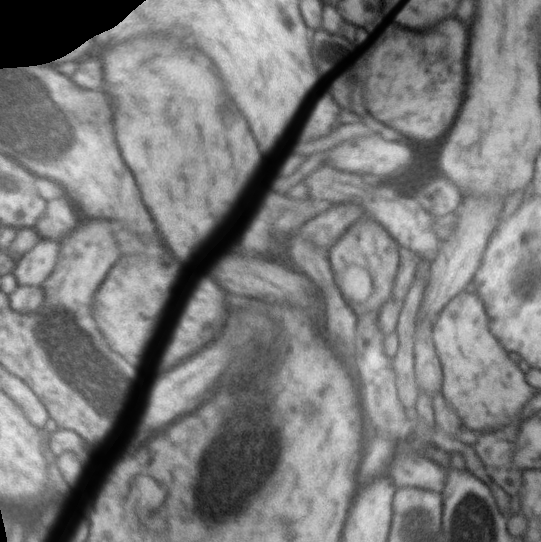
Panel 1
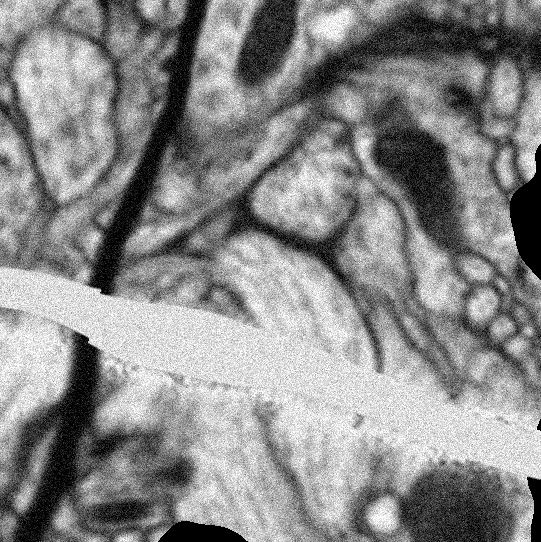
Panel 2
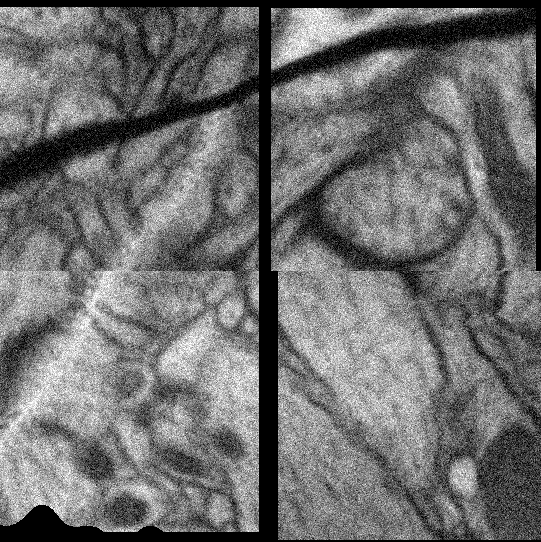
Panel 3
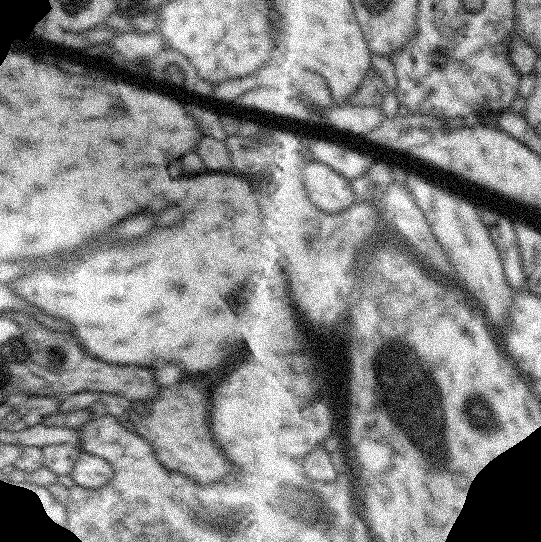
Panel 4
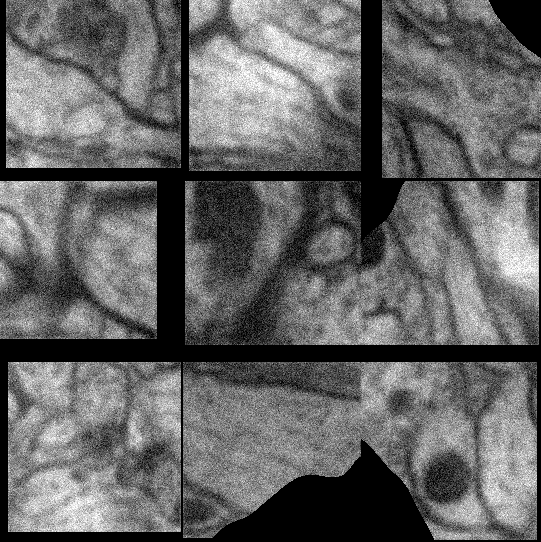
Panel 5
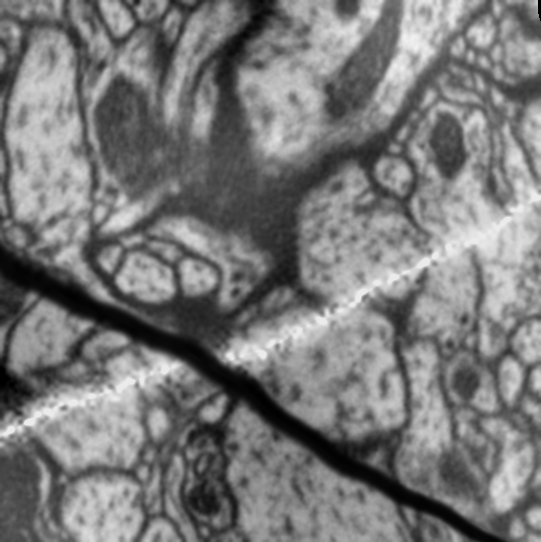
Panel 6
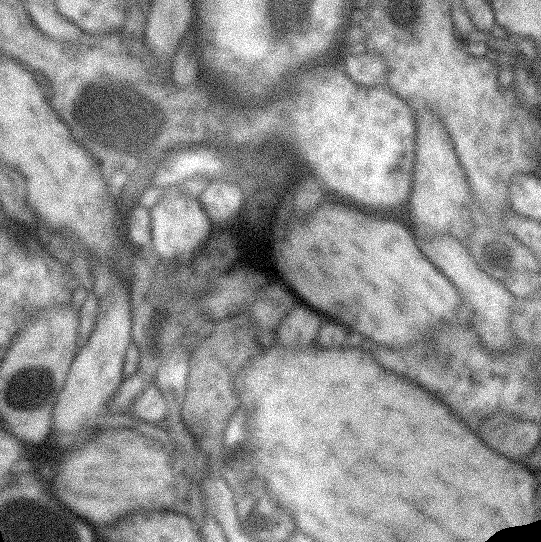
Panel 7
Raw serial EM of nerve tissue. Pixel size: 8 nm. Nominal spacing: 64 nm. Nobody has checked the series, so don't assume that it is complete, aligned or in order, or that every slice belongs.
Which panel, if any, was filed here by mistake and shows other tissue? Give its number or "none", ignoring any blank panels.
none

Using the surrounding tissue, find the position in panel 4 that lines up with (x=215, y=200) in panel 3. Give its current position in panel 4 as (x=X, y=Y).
(x=326, y=163)

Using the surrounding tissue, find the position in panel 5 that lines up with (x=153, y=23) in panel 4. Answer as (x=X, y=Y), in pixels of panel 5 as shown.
(x=132, y=526)

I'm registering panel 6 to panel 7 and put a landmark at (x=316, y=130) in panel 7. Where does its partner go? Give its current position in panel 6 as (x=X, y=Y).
(x=313, y=224)

